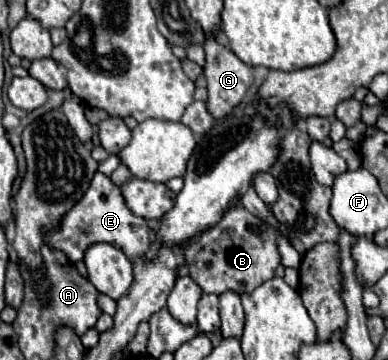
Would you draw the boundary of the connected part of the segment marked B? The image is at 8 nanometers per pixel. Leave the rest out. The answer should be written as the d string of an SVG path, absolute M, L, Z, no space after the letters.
M236 205L226 211L216 227L184 249L184 259L190 269L190 277L200 285L202 293L222 295L226 291L236 291L242 295L274 277L276 267L280 265L276 239L278 231L274 231L270 223L252 215L242 205Z

